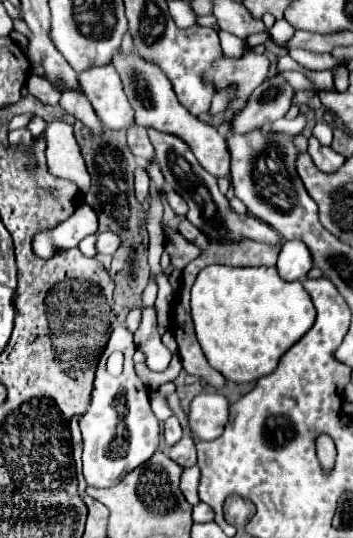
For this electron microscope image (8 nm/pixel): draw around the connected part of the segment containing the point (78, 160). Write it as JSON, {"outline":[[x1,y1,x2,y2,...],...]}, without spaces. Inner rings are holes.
{"outline":[[52,121,44,135,48,143,46,159,50,173,74,181,82,193,88,193,90,175,86,171,86,163,80,153,80,147,74,139,72,125,64,121]]}

